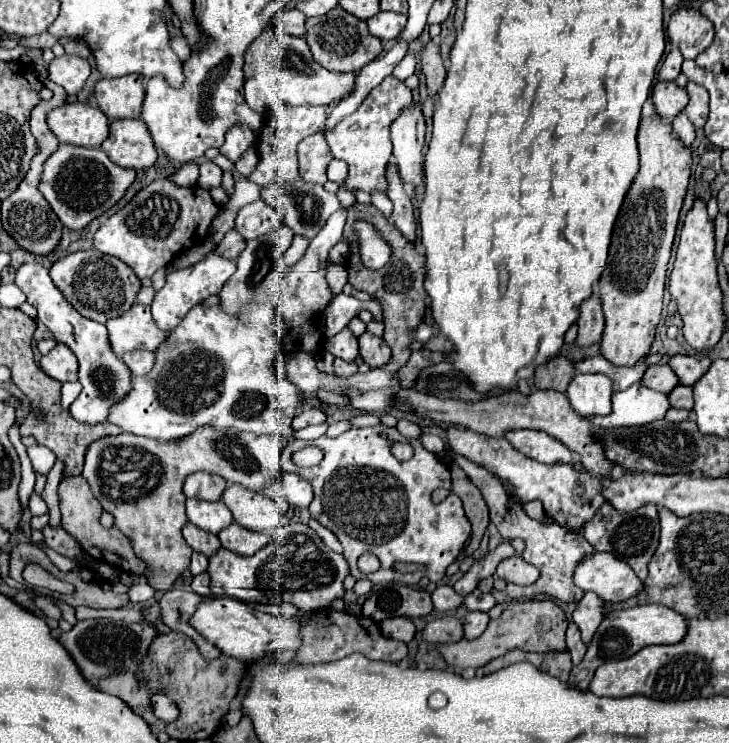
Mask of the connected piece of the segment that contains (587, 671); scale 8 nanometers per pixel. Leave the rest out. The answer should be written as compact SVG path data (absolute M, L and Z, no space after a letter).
M644 604L644 606L634 606L634 608L610 612L602 620L594 640L590 642L582 664L572 668L568 682L578 690L586 690L592 676L594 676L594 670L600 664L610 662L614 658L616 660L630 658L632 654L636 654L638 650L642 650L644 646L650 646L650 644L676 644L676 642L682 642L686 630L688 630L688 624L686 624L684 616L676 614L672 608L666 608L662 604Z

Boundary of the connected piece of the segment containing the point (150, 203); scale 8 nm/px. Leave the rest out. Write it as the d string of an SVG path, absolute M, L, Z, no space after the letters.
M160 178L142 188L122 210L112 214L98 228L98 232L94 234L94 248L126 262L138 278L152 278L156 270L168 266L174 256L194 244L198 228L202 238L218 212L218 204L214 200L210 204L210 194L206 196L204 190L182 188L166 178Z

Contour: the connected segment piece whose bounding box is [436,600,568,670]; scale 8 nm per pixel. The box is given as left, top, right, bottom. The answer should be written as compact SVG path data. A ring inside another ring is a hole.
M528 600L528 602L510 602L504 612L500 614L500 618L490 620L488 630L484 630L484 634L476 640L466 640L462 638L460 642L454 644L440 644L436 646L436 650L442 654L442 658L446 660L448 668L484 668L490 660L504 656L508 650L520 648L526 652L548 652L548 650L564 650L566 642L566 628L568 628L568 620L564 616L564 612L560 610L560 606L552 600Z

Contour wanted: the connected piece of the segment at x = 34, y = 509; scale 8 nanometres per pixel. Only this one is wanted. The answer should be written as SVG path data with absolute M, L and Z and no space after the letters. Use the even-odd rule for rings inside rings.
M32 492L28 506L30 506L32 516L36 516L36 514L48 514L48 506L46 506L46 502L44 502L36 492Z

